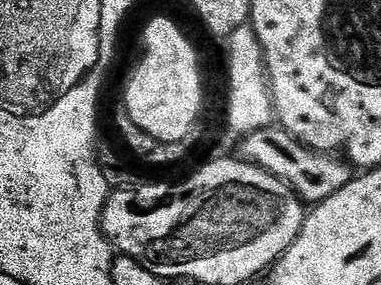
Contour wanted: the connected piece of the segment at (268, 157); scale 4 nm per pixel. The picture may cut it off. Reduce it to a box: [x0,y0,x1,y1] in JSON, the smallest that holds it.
[239,128,355,204]

